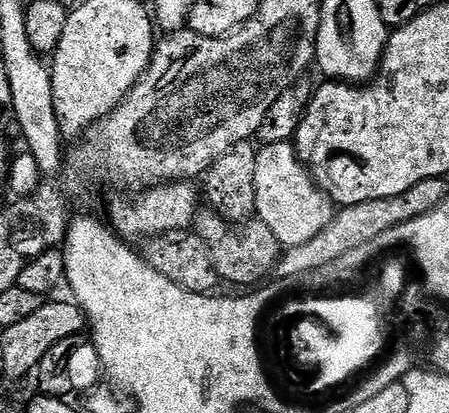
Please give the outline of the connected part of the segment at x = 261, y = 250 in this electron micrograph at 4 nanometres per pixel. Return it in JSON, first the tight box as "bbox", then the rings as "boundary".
{"bbox":[198,211,282,287],"boundary":[[[212,211],[207,212],[199,214],[198,235],[208,245],[210,255],[214,259],[217,278],[221,282],[229,281],[232,285],[248,285],[244,287],[263,282],[263,277],[275,270],[282,252],[282,246],[276,240],[274,231],[270,231],[270,227],[266,227],[266,223],[259,219],[253,219],[239,227],[229,227],[223,217]]]}

